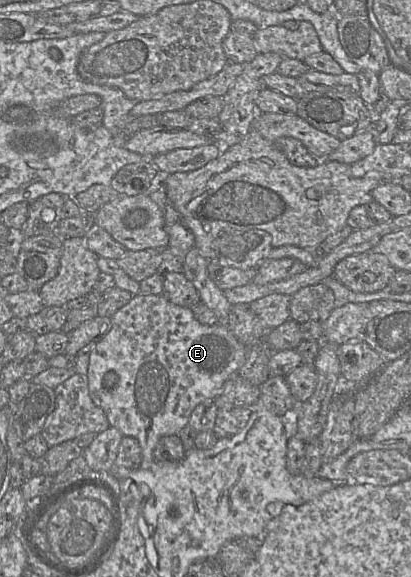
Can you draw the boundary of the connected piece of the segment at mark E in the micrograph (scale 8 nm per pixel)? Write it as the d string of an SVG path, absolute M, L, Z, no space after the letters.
M163 294L134 295L126 305L111 316L111 323L108 333L89 352L87 370L89 394L94 404L104 410L110 426L119 429L124 436L131 436L138 440L142 450L139 466L141 468L149 468L155 461L154 450L158 441L163 436L178 434L183 427L189 424L190 415L196 406L204 401L213 401L220 394L228 380L237 374L240 367L244 364L248 347L235 337L227 325L221 323L203 325L196 320L192 309L170 302Z

